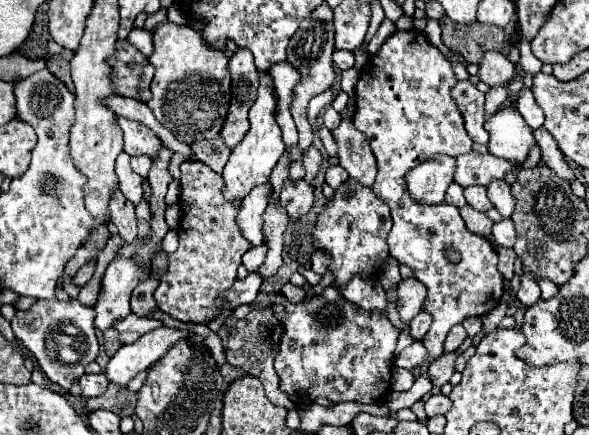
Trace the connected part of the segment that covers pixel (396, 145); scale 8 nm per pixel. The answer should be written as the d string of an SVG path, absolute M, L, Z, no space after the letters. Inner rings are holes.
M396 31L392 37L386 39L380 53L372 55L370 61L360 71L360 81L356 85L356 115L354 115L354 127L364 133L364 137L370 143L370 149L378 161L378 175L372 185L372 191L376 197L380 197L392 213L392 229L388 233L388 247L390 257L396 259L402 265L408 265L414 273L414 277L424 283L428 289L426 301L422 309L432 317L432 325L428 333L424 335L422 343L428 349L430 357L440 357L444 353L444 339L448 331L462 323L468 317L482 317L490 309L498 305L498 301L504 295L504 277L496 269L498 253L494 251L492 243L486 237L476 237L474 233L468 233L458 209L445 201L438 205L426 205L418 203L410 197L406 187L406 173L408 169L416 167L418 163L434 157L434 155L462 155L472 151L472 139L468 137L464 129L462 115L456 107L456 103L450 97L450 89L456 83L452 65L444 59L444 55L428 43L424 33L420 31ZM452 245L456 251L460 251L462 259L460 263L450 263L444 257L444 247Z

